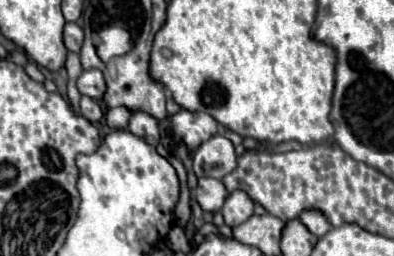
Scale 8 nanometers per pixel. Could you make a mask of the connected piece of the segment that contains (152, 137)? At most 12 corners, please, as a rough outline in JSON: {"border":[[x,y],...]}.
{"border":[[133,114],[127,130],[151,146],[159,142],[159,124],[149,114]]}

